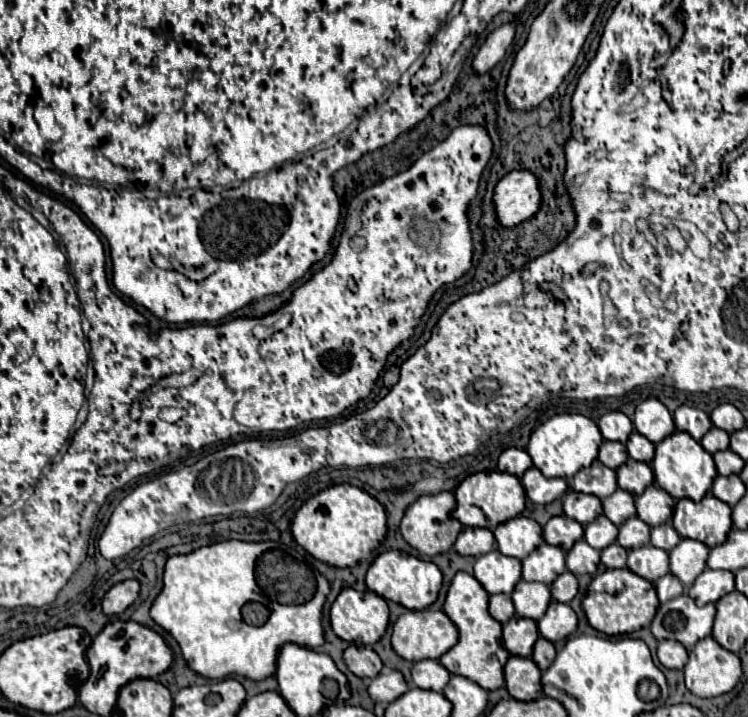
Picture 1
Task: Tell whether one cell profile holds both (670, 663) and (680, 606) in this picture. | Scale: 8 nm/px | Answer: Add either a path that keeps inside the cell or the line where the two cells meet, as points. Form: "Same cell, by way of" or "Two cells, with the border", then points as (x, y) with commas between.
Two cells, with the border (658, 642), (664, 640), (675, 640), (681, 643), (681, 645), (683, 645), (683, 647), (685, 647), (685, 649), (688, 650)

